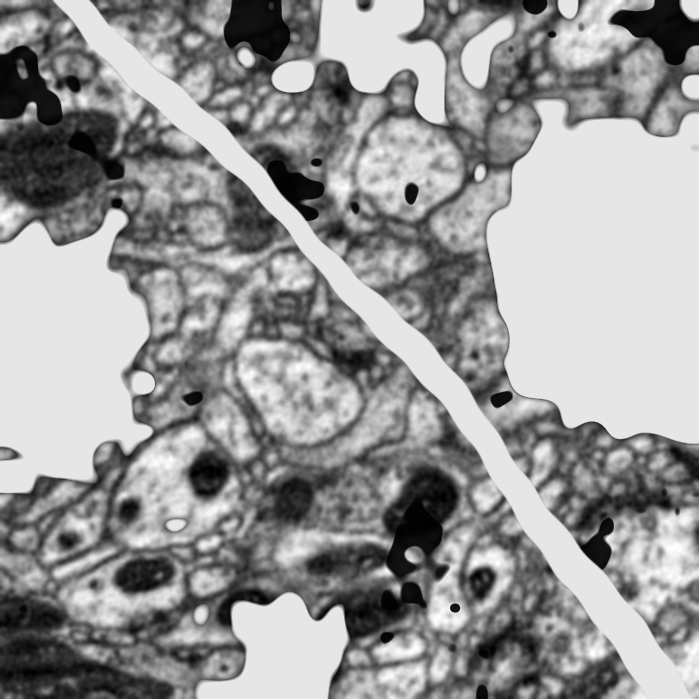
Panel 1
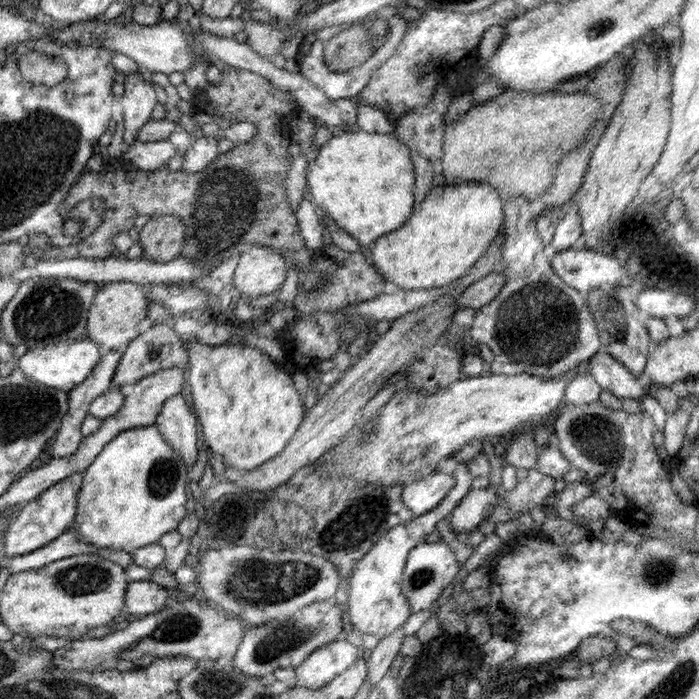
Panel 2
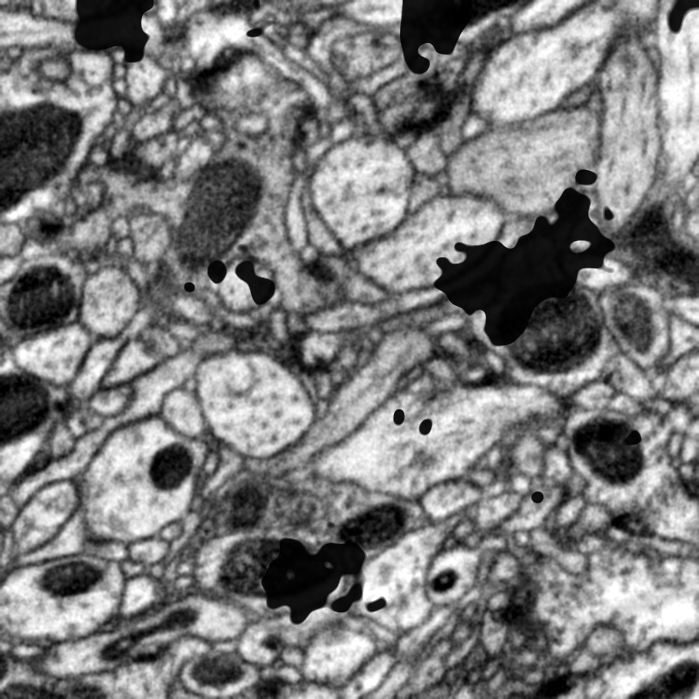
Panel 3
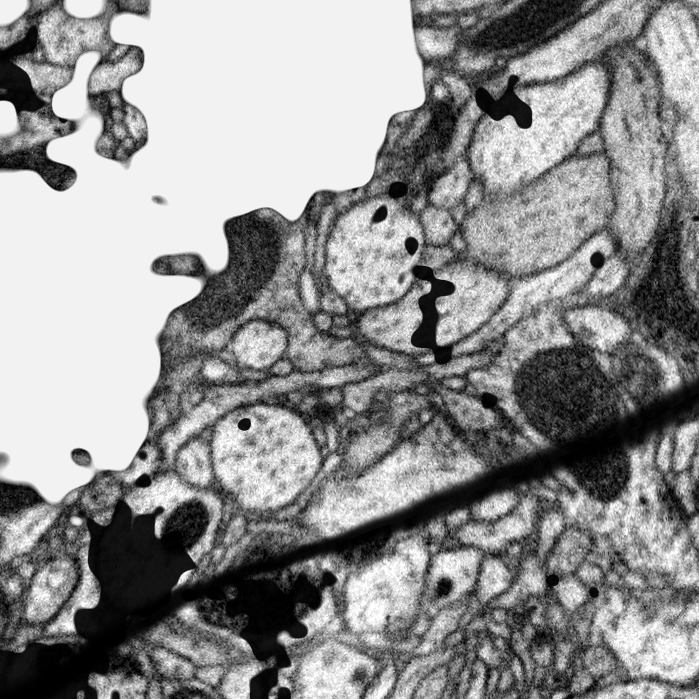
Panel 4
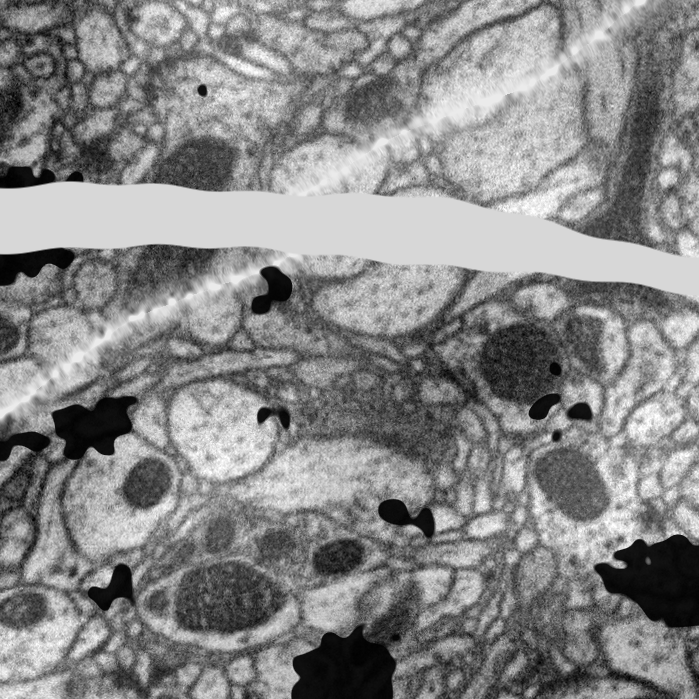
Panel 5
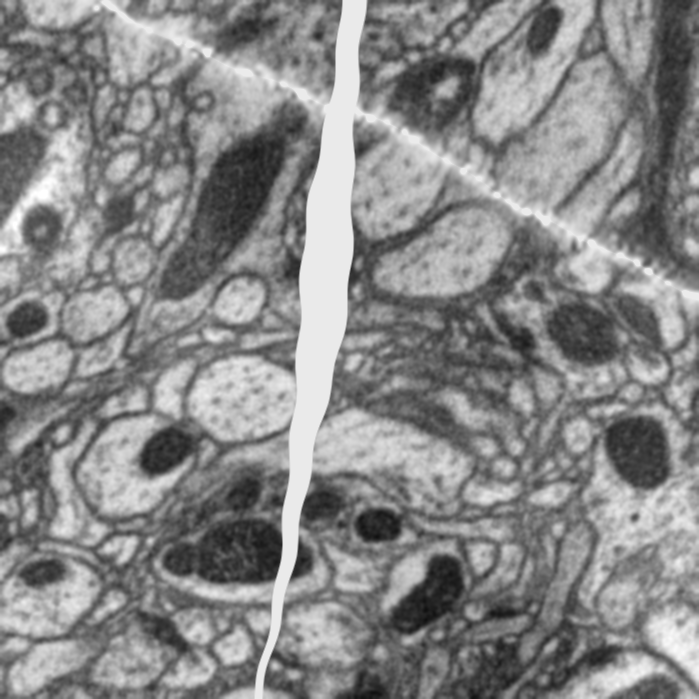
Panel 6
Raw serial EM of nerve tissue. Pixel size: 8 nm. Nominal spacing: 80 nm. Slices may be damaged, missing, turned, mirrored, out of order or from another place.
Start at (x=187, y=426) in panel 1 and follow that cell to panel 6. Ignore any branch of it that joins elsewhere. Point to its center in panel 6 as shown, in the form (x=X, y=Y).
(x=138, y=459)

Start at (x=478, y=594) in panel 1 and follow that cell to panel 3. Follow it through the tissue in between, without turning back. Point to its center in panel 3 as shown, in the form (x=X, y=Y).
(x=453, y=573)

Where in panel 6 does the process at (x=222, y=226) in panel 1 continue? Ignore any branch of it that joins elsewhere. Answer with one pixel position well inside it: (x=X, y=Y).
(x=134, y=259)

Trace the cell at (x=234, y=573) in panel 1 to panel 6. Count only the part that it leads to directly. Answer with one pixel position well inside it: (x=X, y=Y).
(x=117, y=598)

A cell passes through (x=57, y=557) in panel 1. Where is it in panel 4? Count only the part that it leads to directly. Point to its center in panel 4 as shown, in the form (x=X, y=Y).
(x=53, y=585)

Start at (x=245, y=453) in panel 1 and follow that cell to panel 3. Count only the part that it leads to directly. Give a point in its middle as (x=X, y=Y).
(x=181, y=409)

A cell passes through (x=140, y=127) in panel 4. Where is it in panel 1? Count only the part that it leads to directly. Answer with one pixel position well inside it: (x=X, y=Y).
(x=194, y=90)

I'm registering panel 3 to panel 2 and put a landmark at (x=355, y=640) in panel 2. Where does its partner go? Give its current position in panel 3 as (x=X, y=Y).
(x=375, y=638)

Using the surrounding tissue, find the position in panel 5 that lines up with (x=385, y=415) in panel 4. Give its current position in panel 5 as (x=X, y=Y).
(x=348, y=397)

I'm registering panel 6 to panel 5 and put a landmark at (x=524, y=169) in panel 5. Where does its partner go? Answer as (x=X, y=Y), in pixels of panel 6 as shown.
(x=558, y=173)

